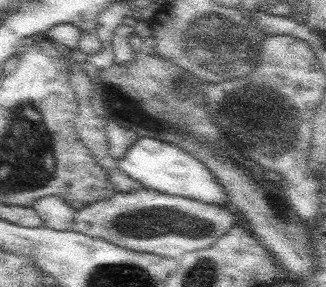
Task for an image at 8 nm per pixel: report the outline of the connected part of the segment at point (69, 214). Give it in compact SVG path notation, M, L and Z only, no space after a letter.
M61 196L40 197L31 207L44 219L46 227L64 231L74 226L76 210Z

